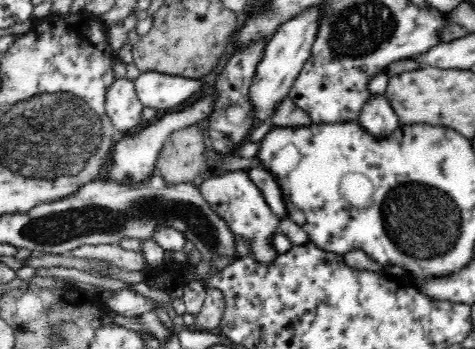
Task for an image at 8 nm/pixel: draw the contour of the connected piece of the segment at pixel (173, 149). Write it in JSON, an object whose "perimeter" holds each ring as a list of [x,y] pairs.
{"perimeter":[[[188,125],[171,133],[154,166],[168,182],[195,182],[210,169],[204,155],[204,134],[198,125]]]}

